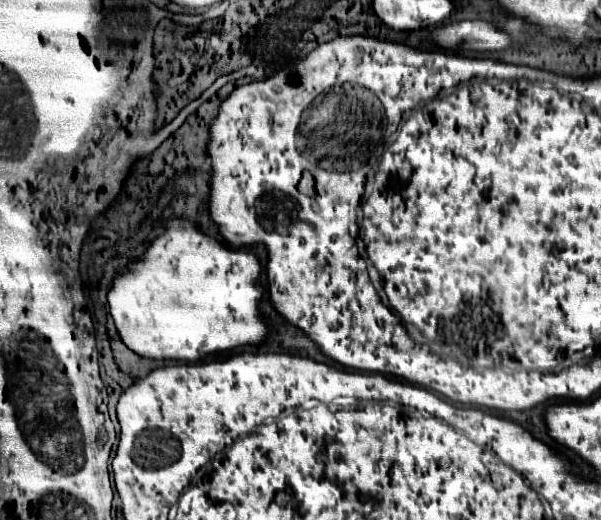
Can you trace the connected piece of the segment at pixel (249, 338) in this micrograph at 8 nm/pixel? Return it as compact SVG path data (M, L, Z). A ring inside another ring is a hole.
M173 219L167 233L153 241L149 251L123 275L113 281L107 301L123 343L141 357L197 361L215 351L227 351L239 345L255 345L267 339L267 325L259 317L257 301L261 287L257 283L261 265L251 249L227 249L215 239L199 233L189 221Z

